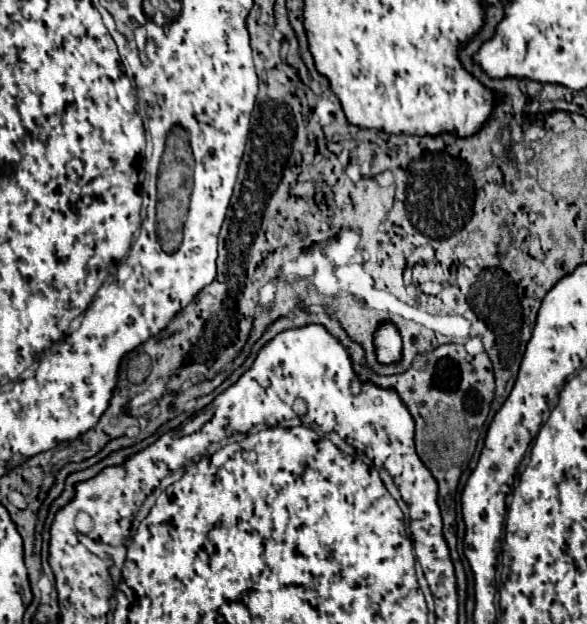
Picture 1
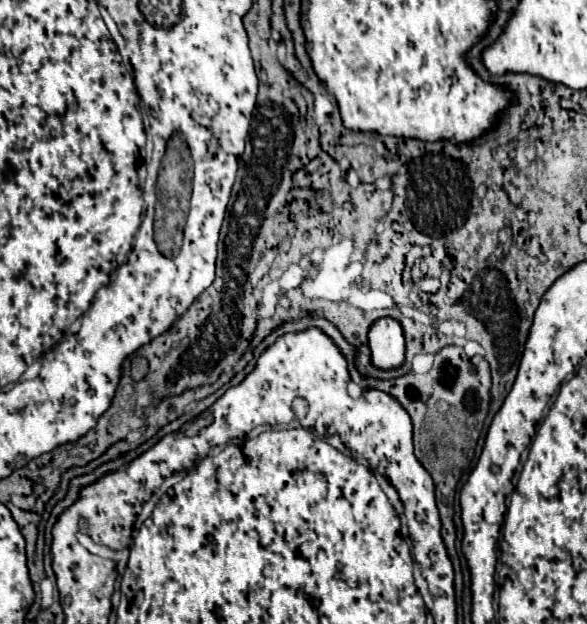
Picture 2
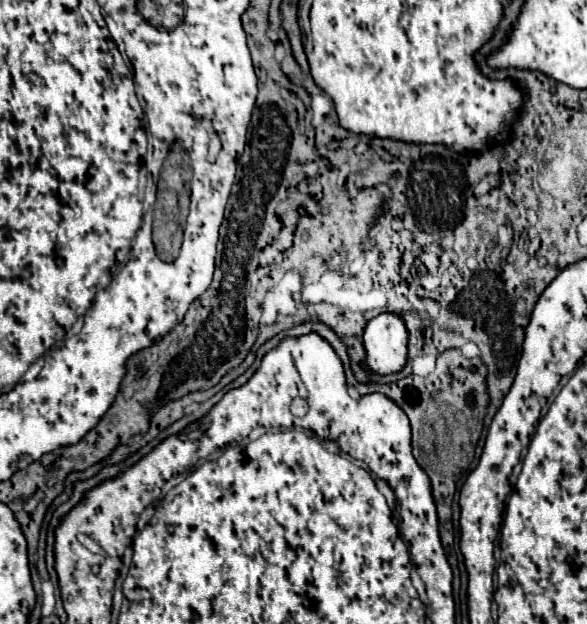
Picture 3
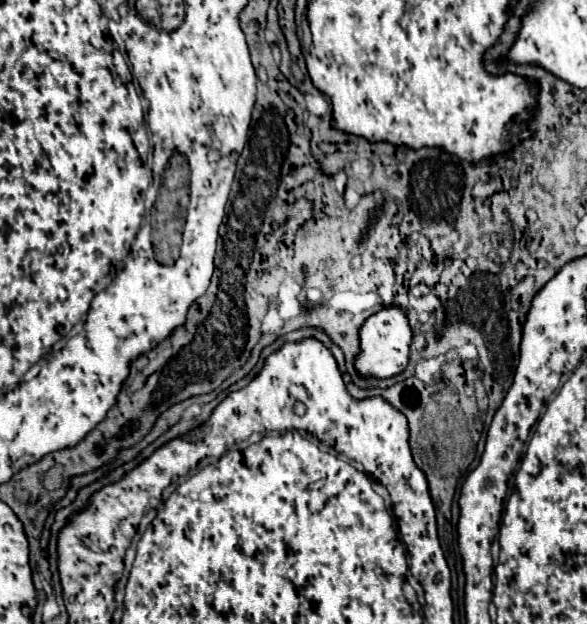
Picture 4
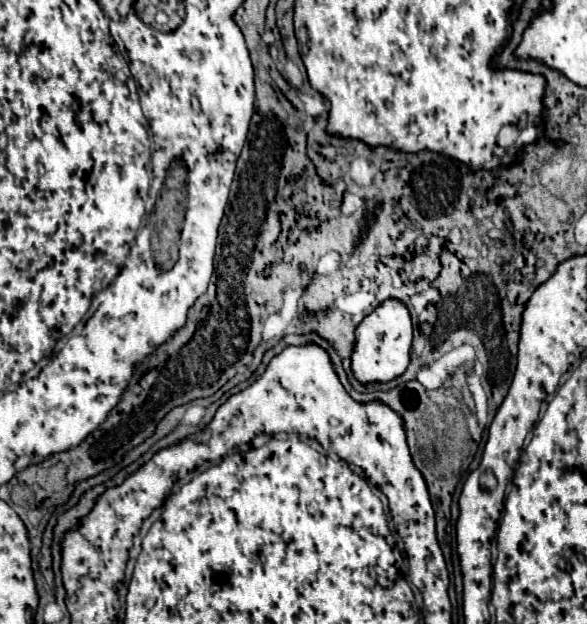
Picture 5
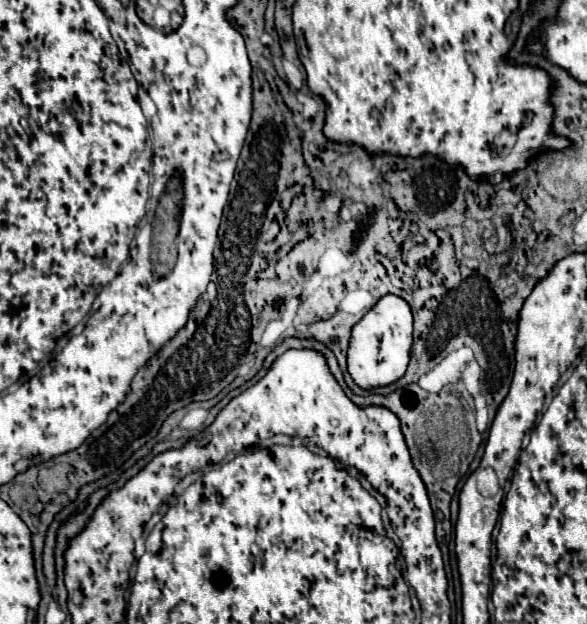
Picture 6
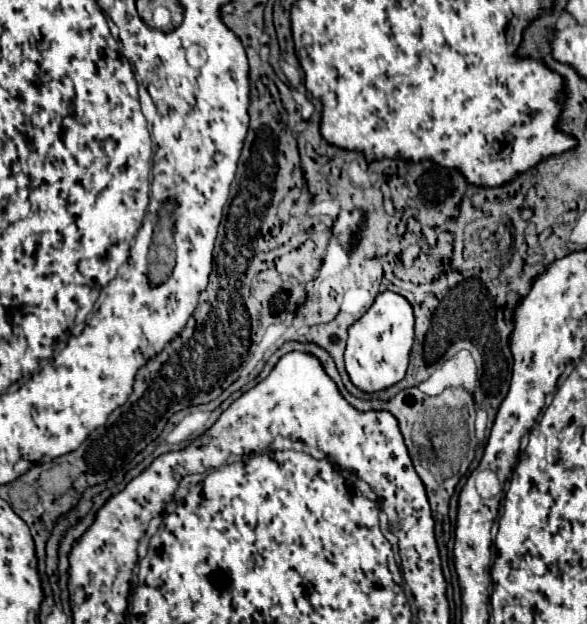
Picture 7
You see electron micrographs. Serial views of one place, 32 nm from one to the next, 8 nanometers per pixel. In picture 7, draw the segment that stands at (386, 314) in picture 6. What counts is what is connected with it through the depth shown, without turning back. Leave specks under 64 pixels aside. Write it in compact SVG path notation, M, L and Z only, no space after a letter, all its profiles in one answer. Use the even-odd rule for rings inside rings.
M394 292L378 294L372 308L348 330L348 346L344 352L346 372L354 386L364 392L378 392L400 382L408 368L408 356L414 338L414 314L410 302Z

